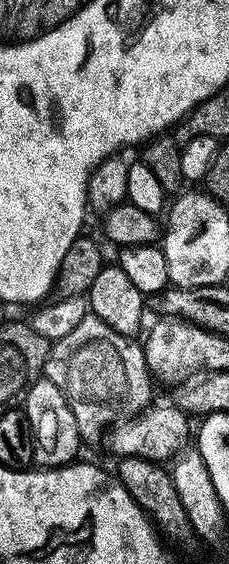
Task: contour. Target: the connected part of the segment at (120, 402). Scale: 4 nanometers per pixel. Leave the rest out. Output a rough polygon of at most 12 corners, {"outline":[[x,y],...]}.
{"outline":[[93,315],[57,380],[84,441],[152,403],[142,343]]}

